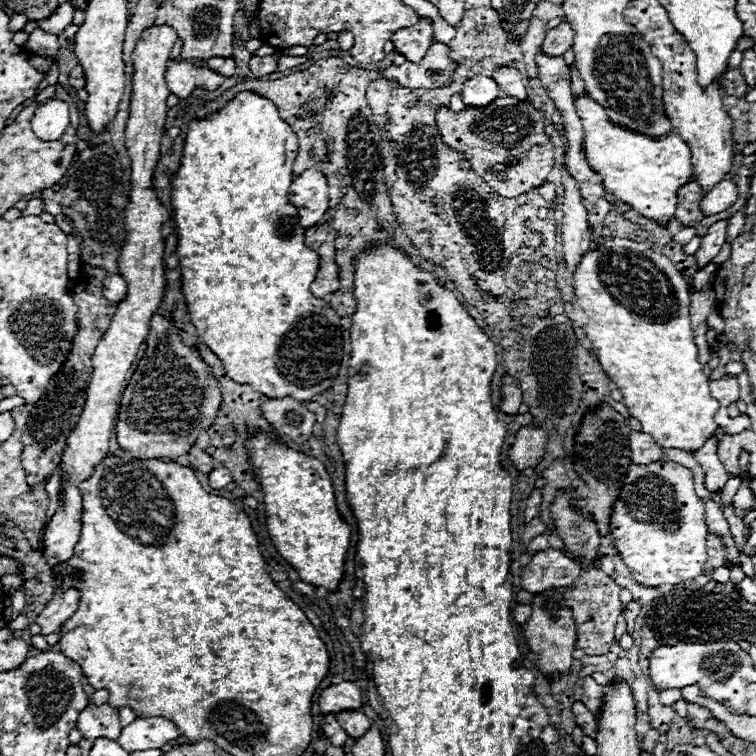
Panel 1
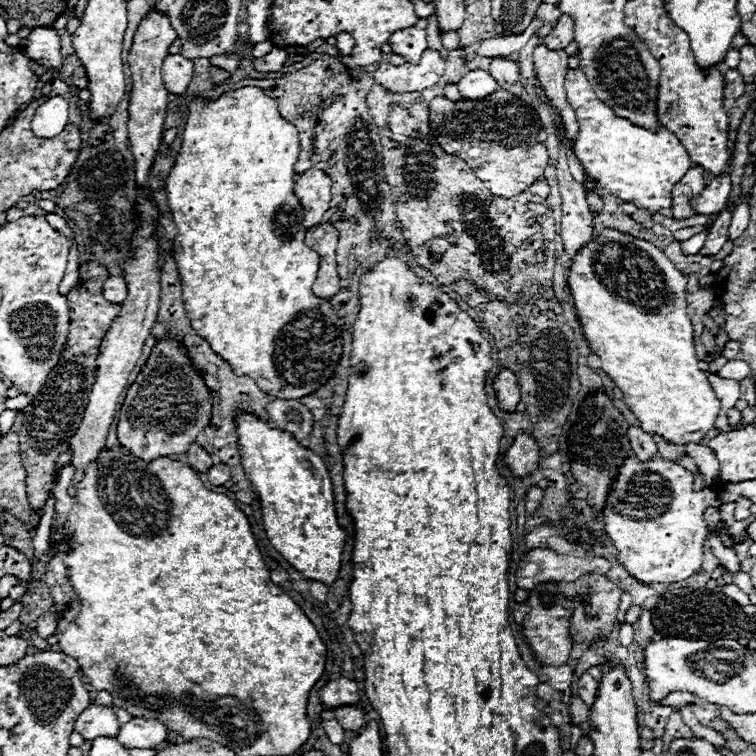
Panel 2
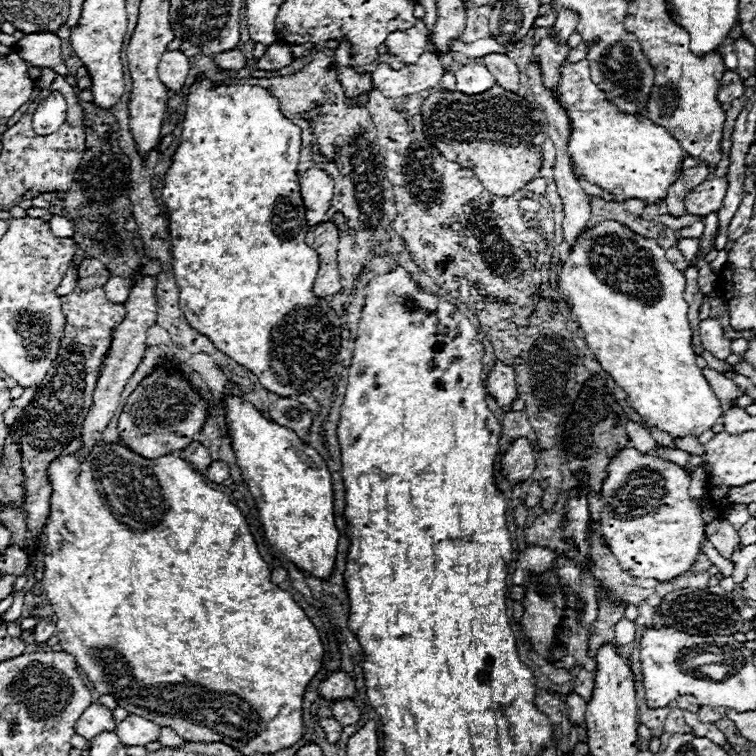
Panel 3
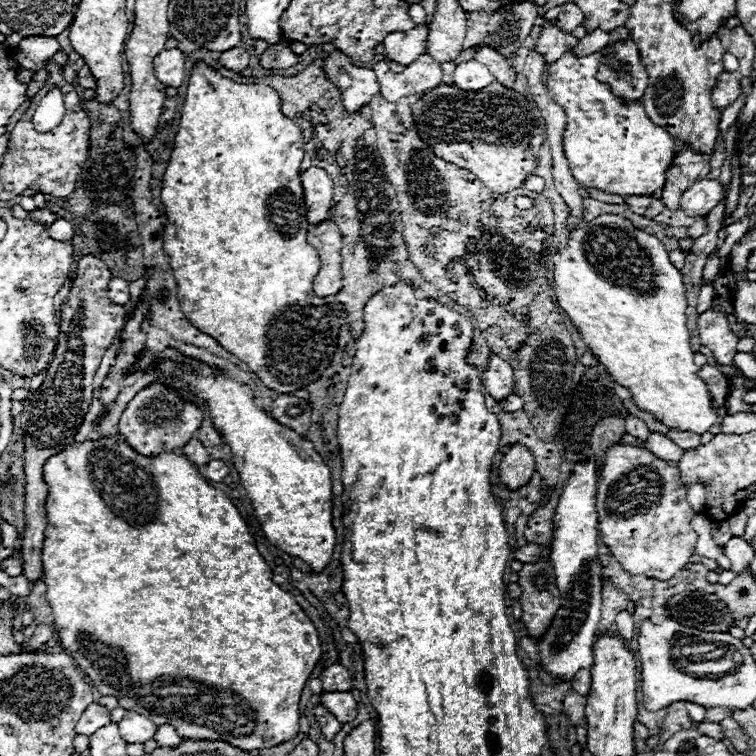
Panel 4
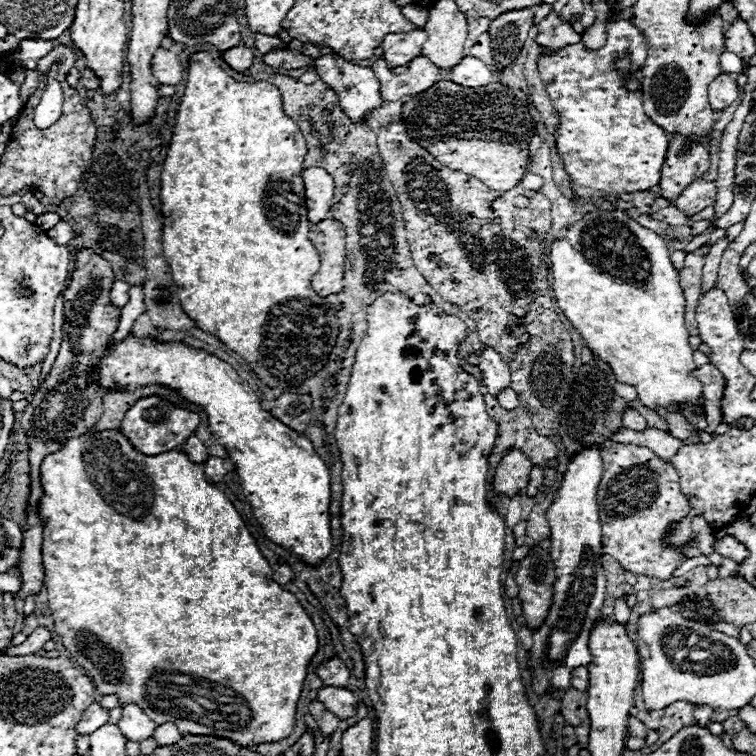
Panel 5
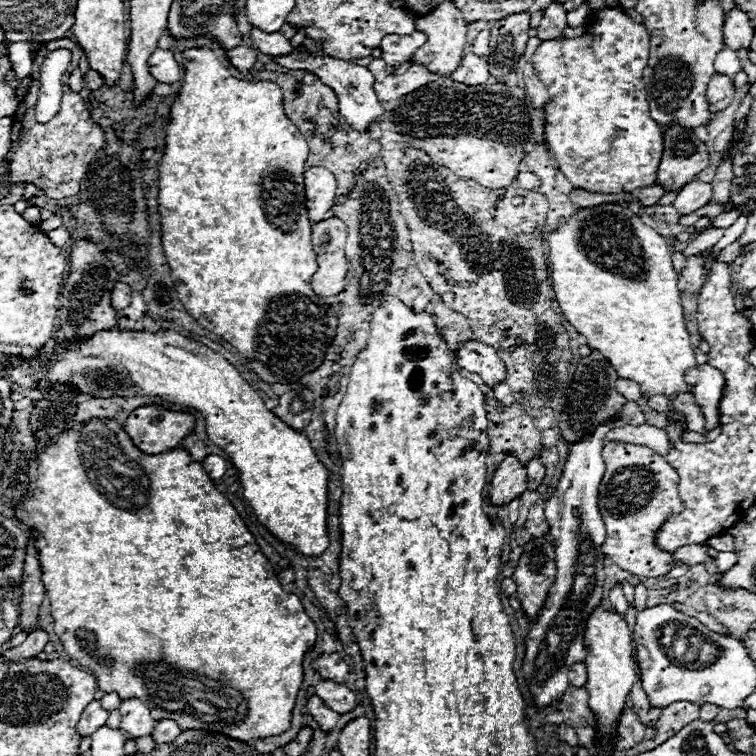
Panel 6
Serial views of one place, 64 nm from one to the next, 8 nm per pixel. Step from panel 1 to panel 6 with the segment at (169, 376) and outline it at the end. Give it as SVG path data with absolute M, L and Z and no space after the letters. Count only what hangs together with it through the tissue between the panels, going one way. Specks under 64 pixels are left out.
M140 406L124 422L124 430L146 454L176 448L194 428L196 418L186 412L170 412L160 406Z

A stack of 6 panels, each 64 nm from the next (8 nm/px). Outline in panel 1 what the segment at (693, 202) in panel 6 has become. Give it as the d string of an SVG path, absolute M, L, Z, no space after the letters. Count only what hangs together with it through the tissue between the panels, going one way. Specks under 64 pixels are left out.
M720 180L720 184L716 184L708 194L704 194L702 202L700 202L700 210L710 216L710 214L718 214L724 212L726 208L730 208L736 202L738 196L738 188L734 184L734 180Z

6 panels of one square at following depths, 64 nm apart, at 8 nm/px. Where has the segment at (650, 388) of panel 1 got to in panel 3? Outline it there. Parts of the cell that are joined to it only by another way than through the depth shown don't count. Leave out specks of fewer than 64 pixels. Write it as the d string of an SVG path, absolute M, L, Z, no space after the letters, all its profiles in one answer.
M602 220L578 236L568 258L558 264L556 272L558 296L566 302L568 310L584 332L590 352L598 358L614 382L628 394L626 400L642 416L644 426L656 426L676 438L688 434L700 436L716 424L716 420L722 416L722 410L710 384L702 376L702 370L696 366L692 330L686 318L686 278L668 262L666 250L658 246L654 238L644 238L622 222Z

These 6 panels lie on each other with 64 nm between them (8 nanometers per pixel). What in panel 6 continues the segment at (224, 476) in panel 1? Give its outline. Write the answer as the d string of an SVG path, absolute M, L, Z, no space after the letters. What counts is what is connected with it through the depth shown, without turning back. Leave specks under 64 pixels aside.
M210 454L210 456L206 456L202 460L202 468L208 472L208 476L212 480L220 480L224 476L224 472L226 472L226 460L216 456L216 454Z

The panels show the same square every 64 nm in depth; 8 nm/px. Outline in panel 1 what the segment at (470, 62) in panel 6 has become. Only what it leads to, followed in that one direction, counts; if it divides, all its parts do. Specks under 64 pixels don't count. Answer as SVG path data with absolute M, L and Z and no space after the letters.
M482 74L468 78L462 86L462 100L466 106L488 106L498 96L500 96L498 84Z

